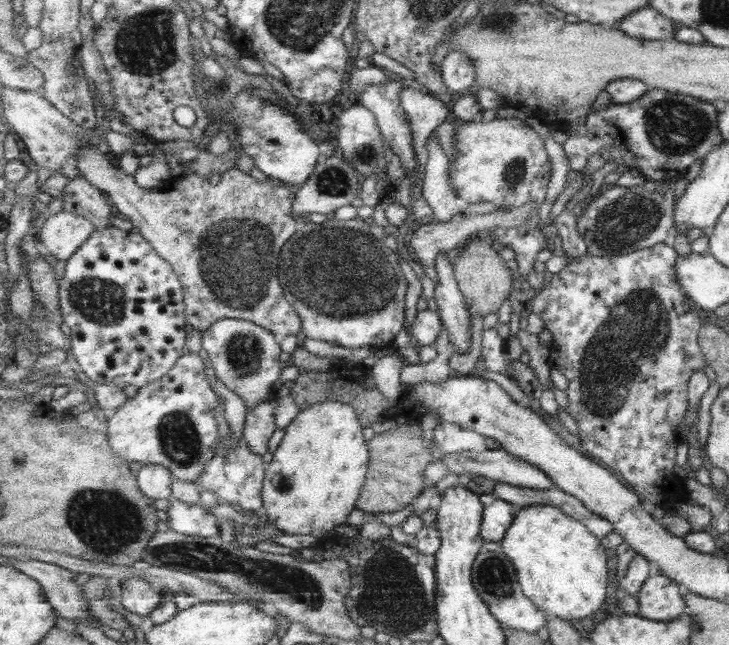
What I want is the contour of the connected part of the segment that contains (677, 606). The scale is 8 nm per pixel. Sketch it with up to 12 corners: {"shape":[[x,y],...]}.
{"shape":[[662,574],[638,593],[641,617],[680,619],[684,588]]}

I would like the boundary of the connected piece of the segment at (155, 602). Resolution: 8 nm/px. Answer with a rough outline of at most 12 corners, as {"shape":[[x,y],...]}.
{"shape":[[123,580],[121,604],[140,616],[165,602],[148,580]]}

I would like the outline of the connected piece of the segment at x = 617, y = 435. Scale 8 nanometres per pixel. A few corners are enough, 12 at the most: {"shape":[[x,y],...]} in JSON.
{"shape":[[677,250],[570,256],[532,293],[592,459],[692,500],[699,316]]}

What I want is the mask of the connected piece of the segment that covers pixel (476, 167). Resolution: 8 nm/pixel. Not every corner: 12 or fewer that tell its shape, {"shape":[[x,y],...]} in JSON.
{"shape":[[516,117],[457,121],[467,204],[543,202],[553,166]]}

